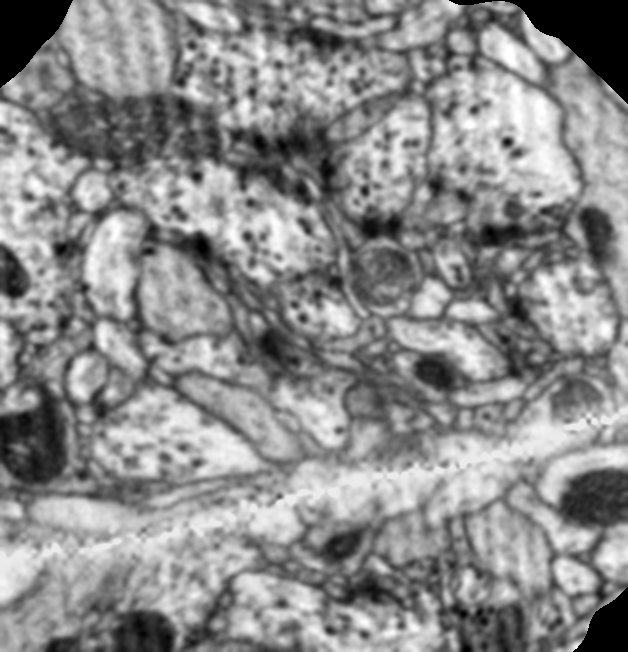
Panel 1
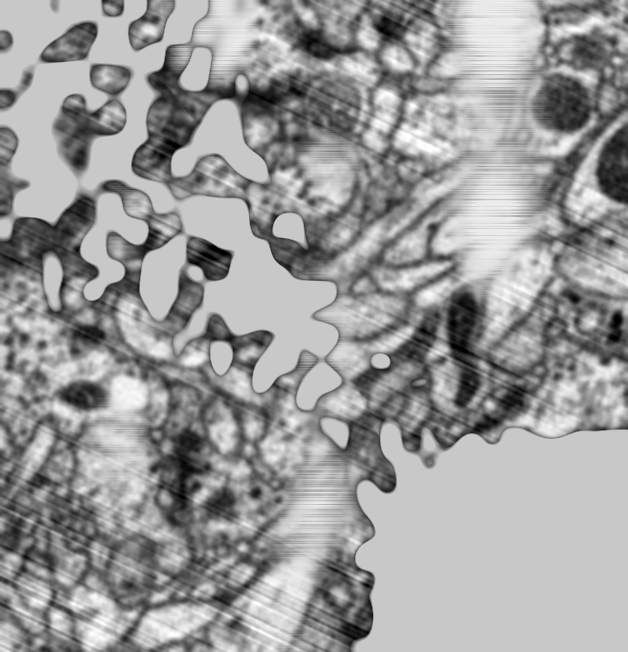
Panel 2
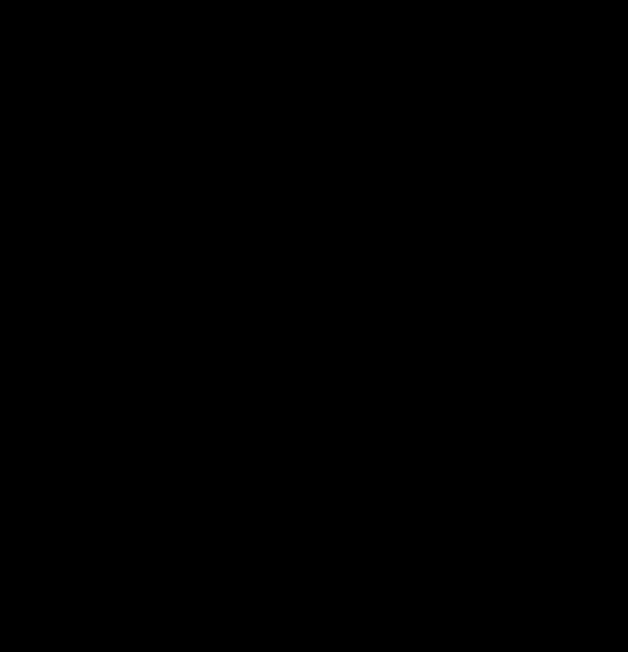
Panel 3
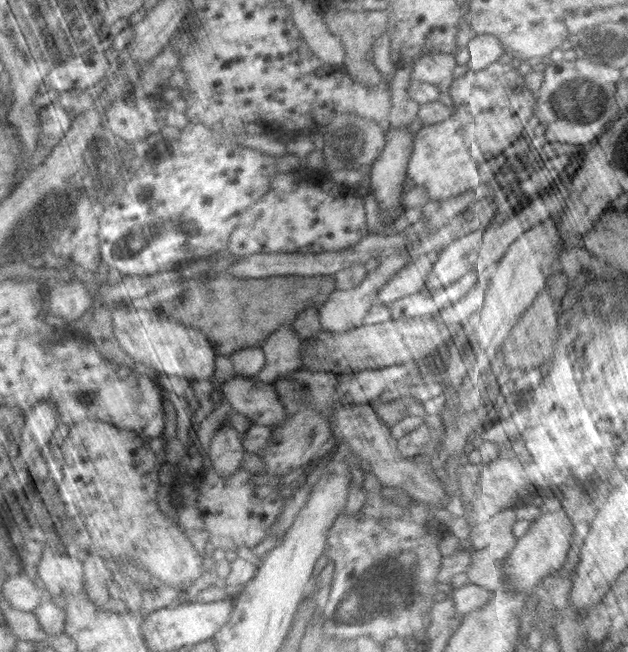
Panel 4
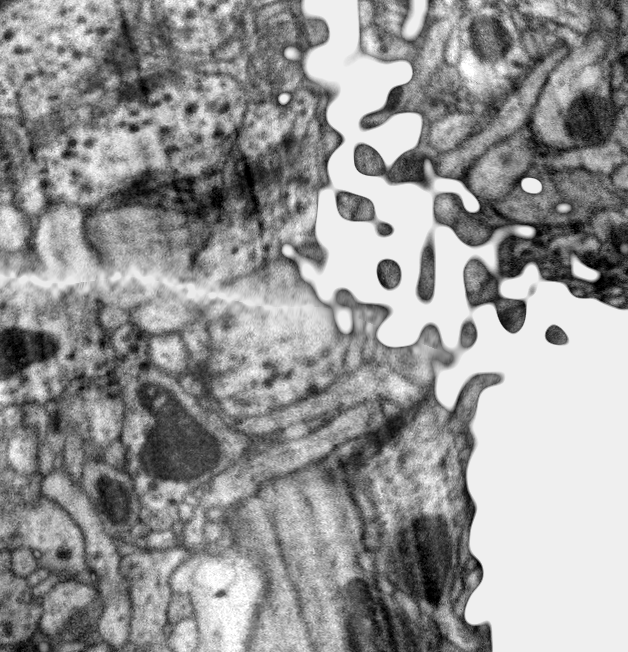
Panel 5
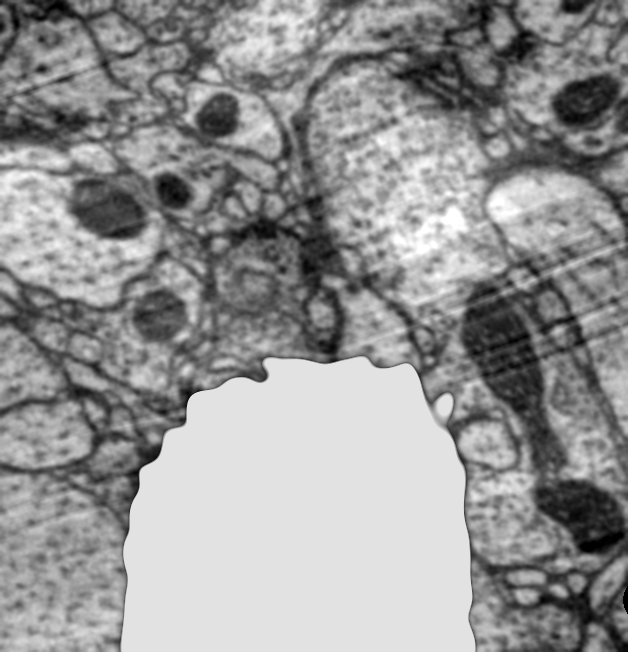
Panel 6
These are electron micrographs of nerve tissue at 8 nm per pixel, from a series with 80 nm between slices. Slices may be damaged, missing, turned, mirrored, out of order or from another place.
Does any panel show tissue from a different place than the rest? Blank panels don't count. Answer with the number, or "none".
6

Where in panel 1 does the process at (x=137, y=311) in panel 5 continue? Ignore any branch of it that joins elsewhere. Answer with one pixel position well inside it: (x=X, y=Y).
(x=113, y=340)

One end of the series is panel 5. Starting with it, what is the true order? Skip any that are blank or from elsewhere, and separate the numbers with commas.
5, 1, 2, 4

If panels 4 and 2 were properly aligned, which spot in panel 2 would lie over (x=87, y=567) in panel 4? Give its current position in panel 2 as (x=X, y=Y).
(x=94, y=565)

